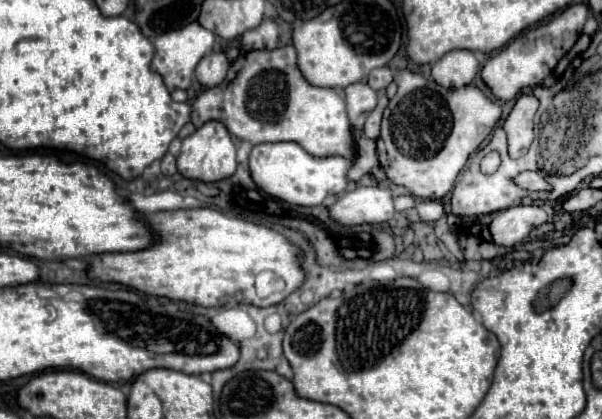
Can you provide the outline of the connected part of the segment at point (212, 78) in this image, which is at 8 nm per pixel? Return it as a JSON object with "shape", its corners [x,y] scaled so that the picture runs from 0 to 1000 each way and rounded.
{"shape":[[[365,117],[365,122],[352,122],[349,131],[342,131],[329,160],[326,160],[326,184],[336,203],[342,208],[355,208],[362,198],[372,193],[375,174],[379,174],[379,160],[382,160],[382,141],[375,136],[375,126]]]}

